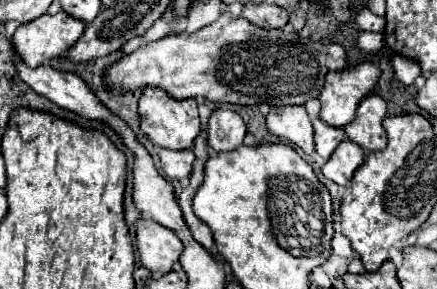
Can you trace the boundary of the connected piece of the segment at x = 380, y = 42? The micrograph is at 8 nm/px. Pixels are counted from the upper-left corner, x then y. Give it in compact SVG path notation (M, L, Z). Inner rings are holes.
M362 32L358 38L358 46L364 52L374 52L380 50L384 46L384 36L382 34L374 34L374 32Z

